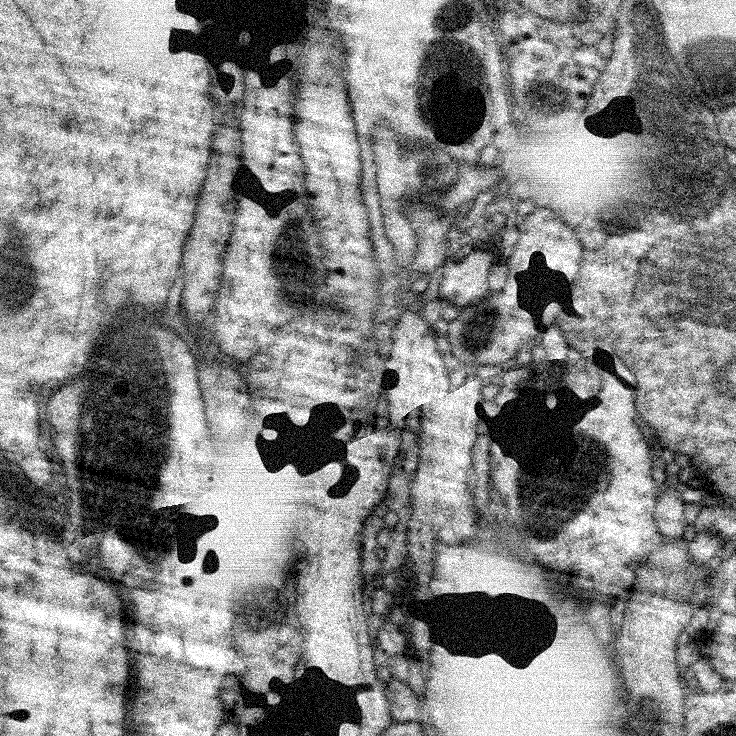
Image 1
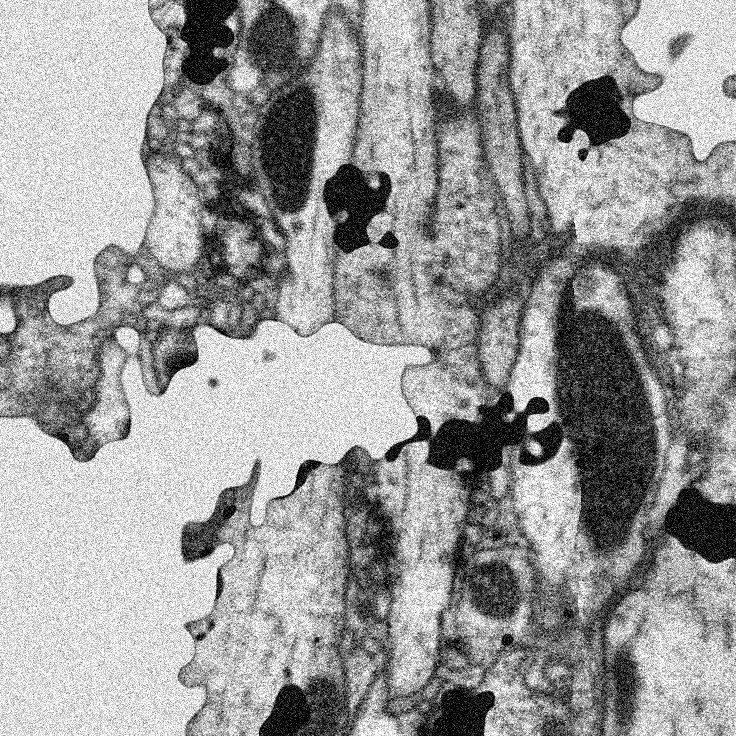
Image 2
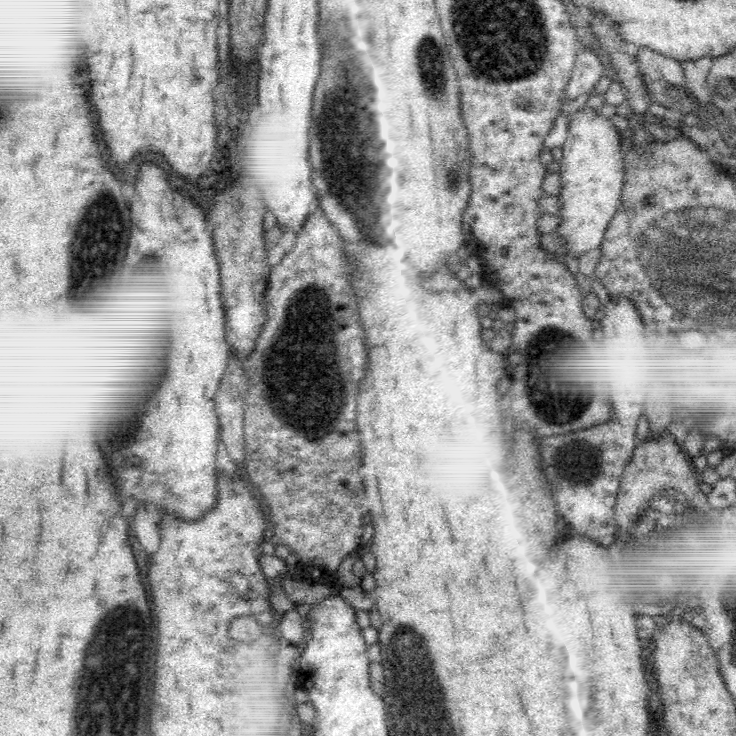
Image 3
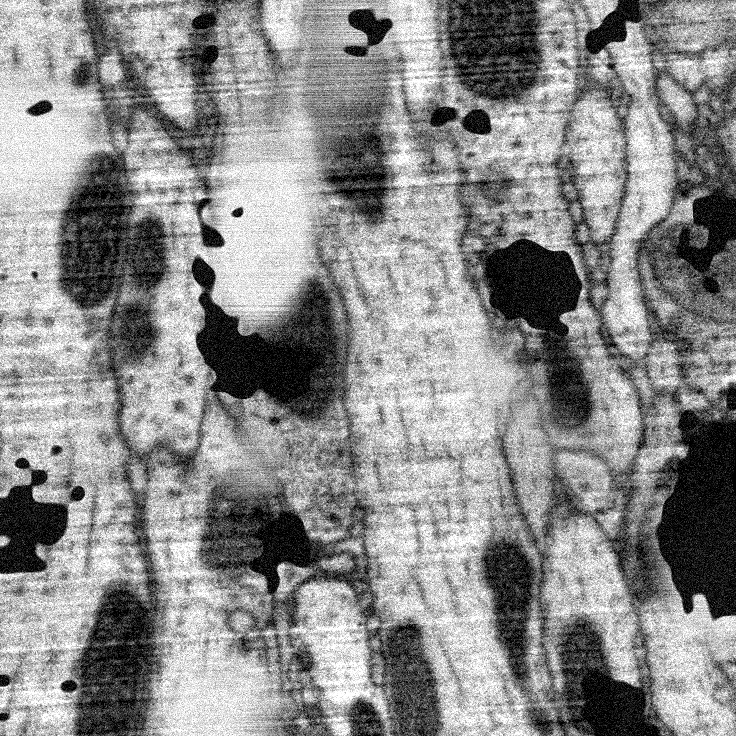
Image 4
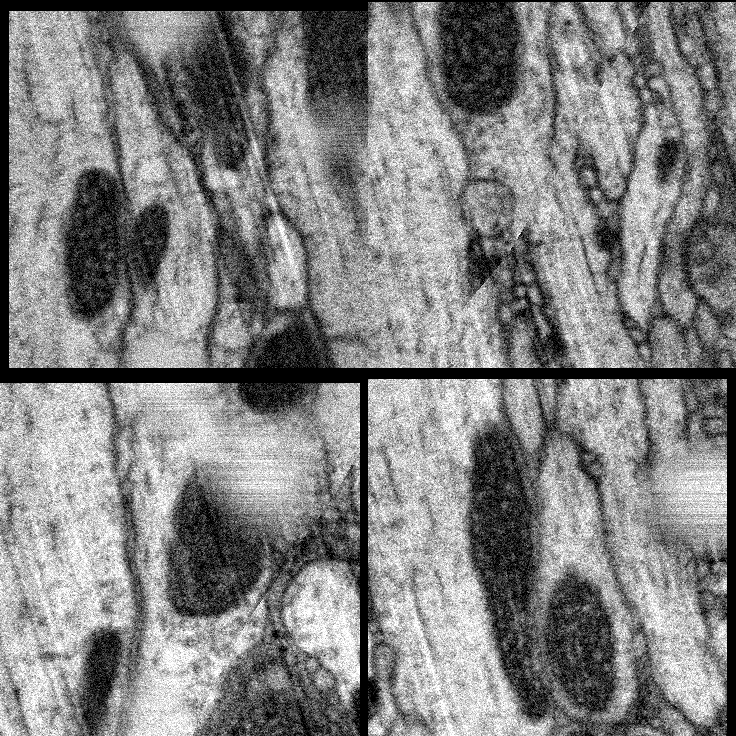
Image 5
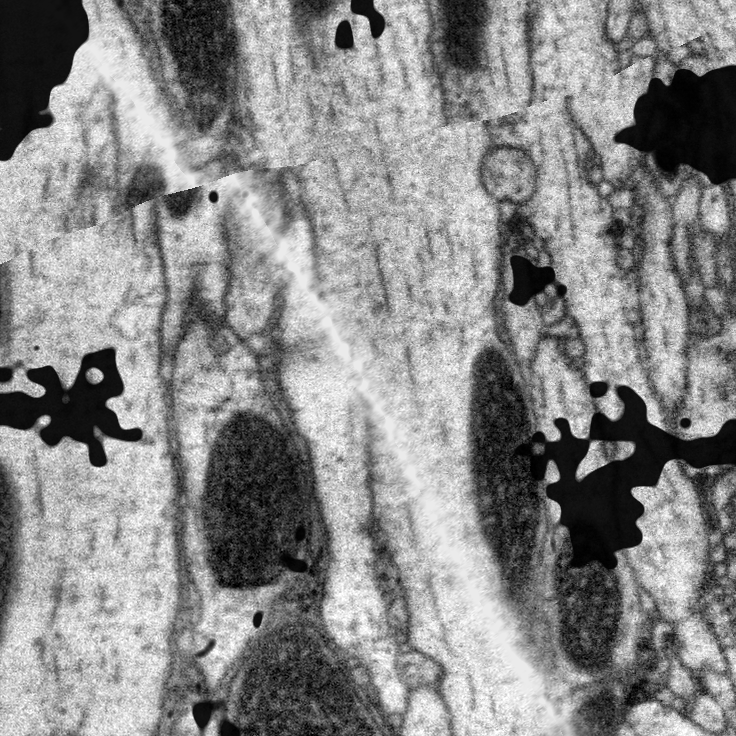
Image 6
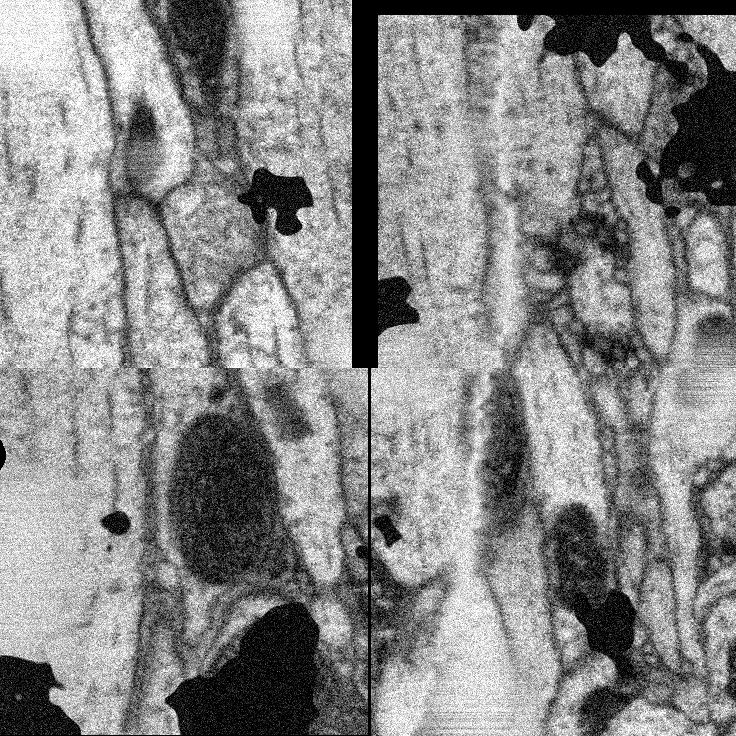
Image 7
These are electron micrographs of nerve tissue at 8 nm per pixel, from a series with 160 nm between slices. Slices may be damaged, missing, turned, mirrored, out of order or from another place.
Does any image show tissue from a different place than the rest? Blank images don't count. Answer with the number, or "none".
none

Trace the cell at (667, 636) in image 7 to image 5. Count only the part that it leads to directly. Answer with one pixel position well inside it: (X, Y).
(675, 726)

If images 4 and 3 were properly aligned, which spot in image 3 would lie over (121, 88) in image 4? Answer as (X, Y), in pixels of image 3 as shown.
(124, 97)

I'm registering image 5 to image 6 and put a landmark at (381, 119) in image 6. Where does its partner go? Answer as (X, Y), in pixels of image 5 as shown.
(395, 141)

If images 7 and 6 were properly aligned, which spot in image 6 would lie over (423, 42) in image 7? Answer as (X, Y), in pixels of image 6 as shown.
(390, 14)

